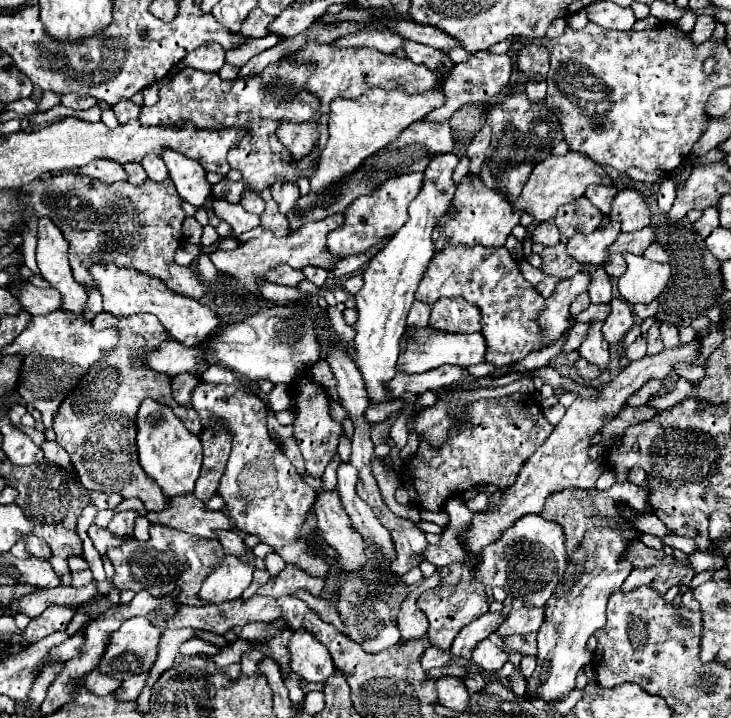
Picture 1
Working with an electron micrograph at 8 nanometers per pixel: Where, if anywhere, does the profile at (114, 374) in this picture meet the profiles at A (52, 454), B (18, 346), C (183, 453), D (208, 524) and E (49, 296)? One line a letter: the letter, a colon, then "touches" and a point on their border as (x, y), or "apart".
A: touches (70, 458)
B: touches (94, 363)
C: touches (136, 445)
D: touches (161, 508)
E: apart

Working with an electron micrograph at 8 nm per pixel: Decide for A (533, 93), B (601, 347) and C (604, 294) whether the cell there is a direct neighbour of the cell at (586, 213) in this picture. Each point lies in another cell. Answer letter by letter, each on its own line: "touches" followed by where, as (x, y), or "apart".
A: apart
B: apart
C: apart

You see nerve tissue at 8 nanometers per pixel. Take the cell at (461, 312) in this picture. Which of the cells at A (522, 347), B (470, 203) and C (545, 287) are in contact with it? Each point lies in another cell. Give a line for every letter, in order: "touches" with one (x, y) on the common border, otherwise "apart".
A: touches (468, 302)
B: apart
C: apart

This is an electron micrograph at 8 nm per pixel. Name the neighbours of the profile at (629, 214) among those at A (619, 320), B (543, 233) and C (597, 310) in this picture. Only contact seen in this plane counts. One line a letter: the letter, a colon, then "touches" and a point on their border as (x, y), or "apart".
A: apart
B: apart
C: apart

